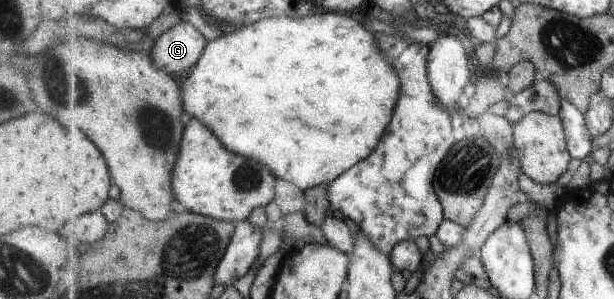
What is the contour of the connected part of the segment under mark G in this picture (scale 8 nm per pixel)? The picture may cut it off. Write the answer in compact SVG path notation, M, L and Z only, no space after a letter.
M179 22L151 48L154 65L169 74L189 72L202 58L208 40L190 23Z

